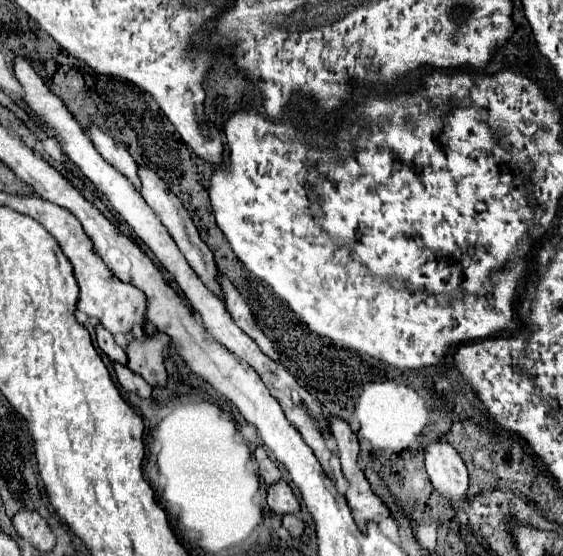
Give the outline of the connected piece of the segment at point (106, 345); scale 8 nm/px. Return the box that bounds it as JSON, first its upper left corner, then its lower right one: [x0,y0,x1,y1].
[96,326,126,366]

